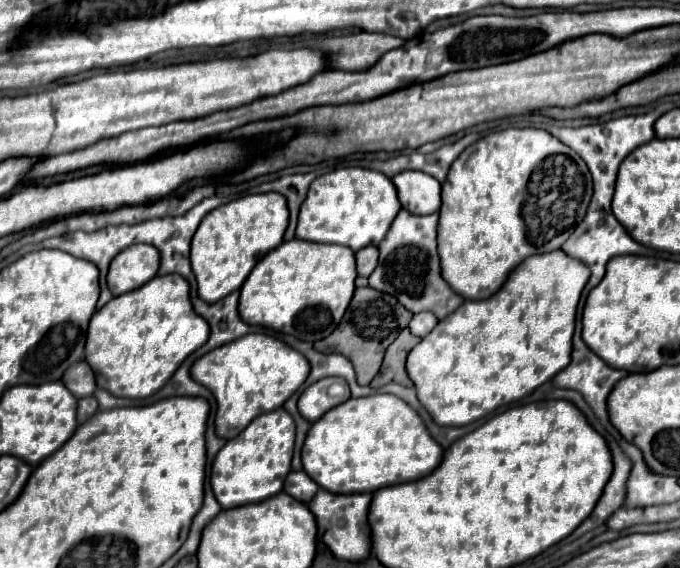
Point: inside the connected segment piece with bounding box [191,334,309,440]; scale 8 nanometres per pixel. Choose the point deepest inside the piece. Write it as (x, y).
(256, 373)

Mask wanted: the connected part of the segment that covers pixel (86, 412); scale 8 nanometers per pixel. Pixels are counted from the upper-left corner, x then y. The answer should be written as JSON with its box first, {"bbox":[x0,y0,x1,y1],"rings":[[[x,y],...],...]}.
{"bbox":[77,396,99,424],"rings":[[[93,396],[77,400],[77,422],[83,424],[85,420],[89,420],[97,412],[97,408],[99,408],[99,404],[97,404],[97,400]]]}

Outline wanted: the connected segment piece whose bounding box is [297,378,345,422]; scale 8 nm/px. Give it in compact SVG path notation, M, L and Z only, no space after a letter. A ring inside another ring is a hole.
M321 378L317 382L313 382L311 386L307 386L303 390L303 394L299 396L299 402L297 402L297 408L301 412L301 416L309 422L315 422L319 420L327 410L331 410L333 406L341 404L345 400L343 398L331 398L327 396L327 388L333 384L333 382L341 382L339 378Z

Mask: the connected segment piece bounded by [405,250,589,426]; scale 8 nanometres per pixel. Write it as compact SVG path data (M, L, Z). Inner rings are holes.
M555 250L555 252L547 252L547 254L539 254L539 256L529 256L525 258L513 272L511 276L505 280L505 284L487 300L479 300L479 302L473 302L473 300L465 300L451 316L439 320L439 324L407 354L407 374L409 378L413 380L415 384L415 390L417 390L417 398L419 402L425 406L425 410L431 414L433 422L439 424L439 426L465 426L469 422L475 422L483 416L487 416L489 412L501 408L501 406L507 406L511 402L517 402L525 396L529 396L535 388L539 388L541 384L549 382L551 376L555 376L555 372L561 372L561 368L567 366L567 360L571 360L571 336L573 336L573 330L575 330L575 312L577 312L577 304L579 304L579 298L581 298L581 290L583 286L587 284L589 280L589 272L587 272L587 266L571 256L567 256L565 252L561 250Z

